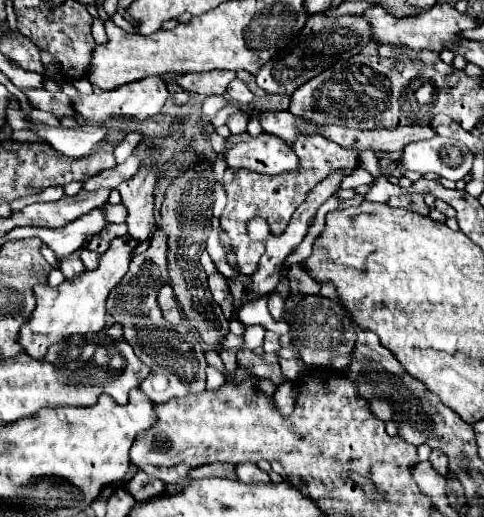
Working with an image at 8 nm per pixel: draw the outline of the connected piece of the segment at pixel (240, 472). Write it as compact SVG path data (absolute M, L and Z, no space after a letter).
M242 462L240 466L236 466L236 478L240 482L270 482L268 474L252 462Z

